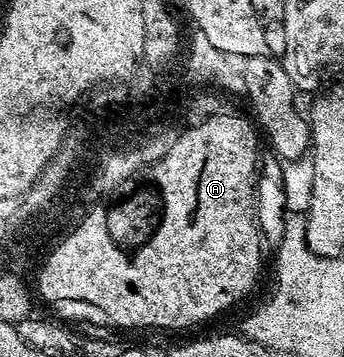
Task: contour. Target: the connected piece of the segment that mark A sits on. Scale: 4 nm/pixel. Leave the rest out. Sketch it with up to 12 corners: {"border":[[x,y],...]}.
{"border":[[250,117],[172,141],[95,210],[40,299],[183,330],[255,286]]}

